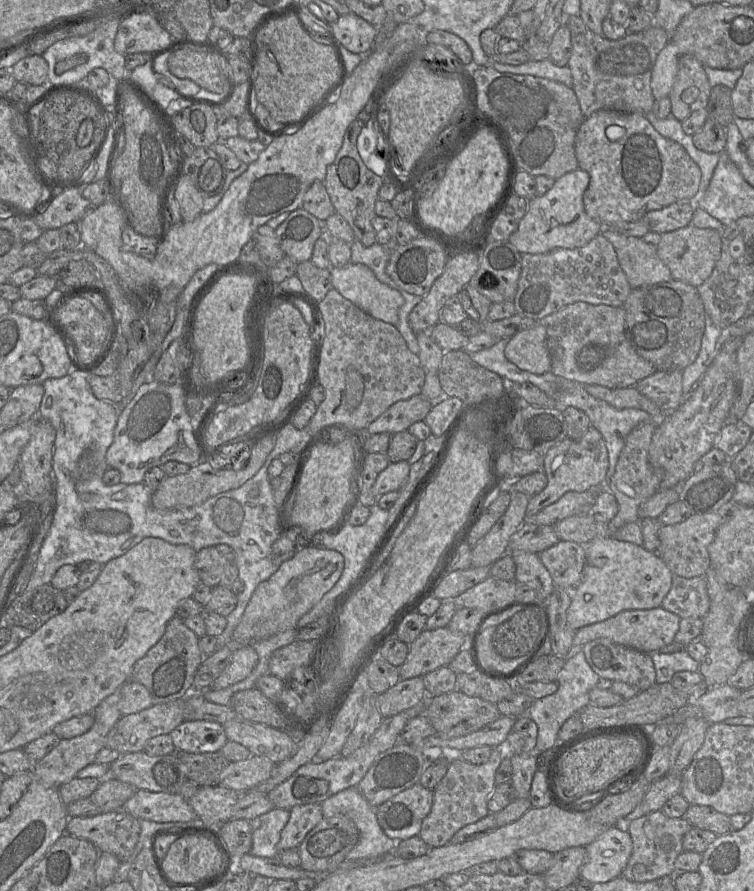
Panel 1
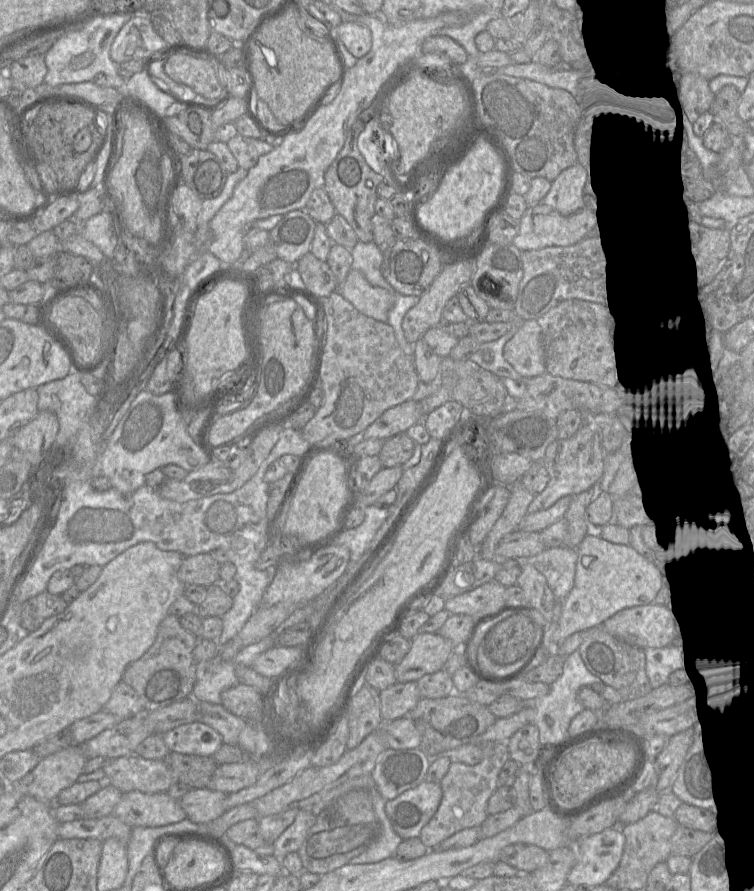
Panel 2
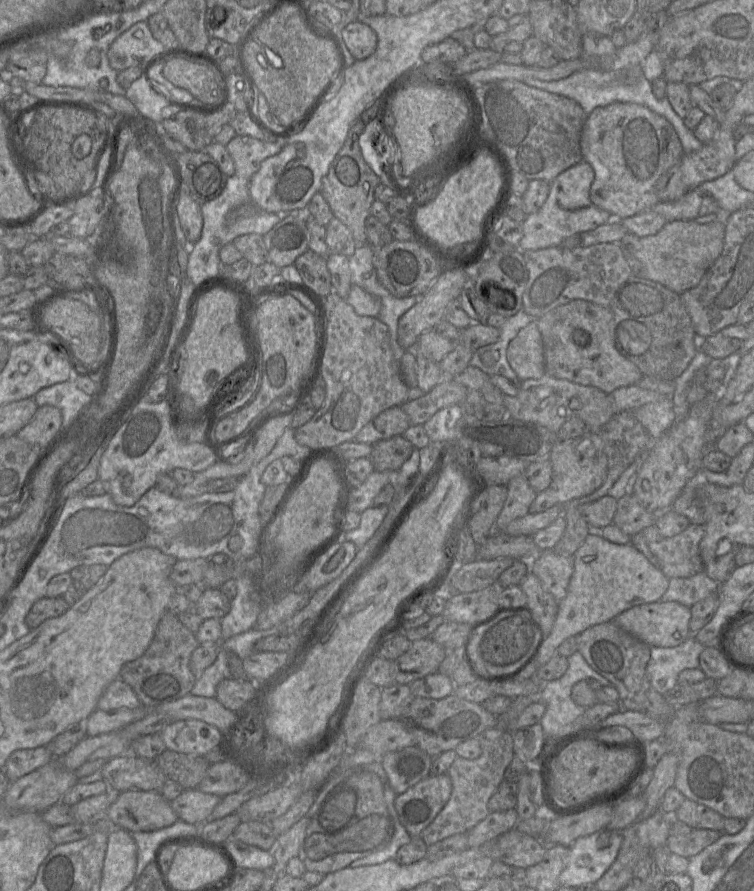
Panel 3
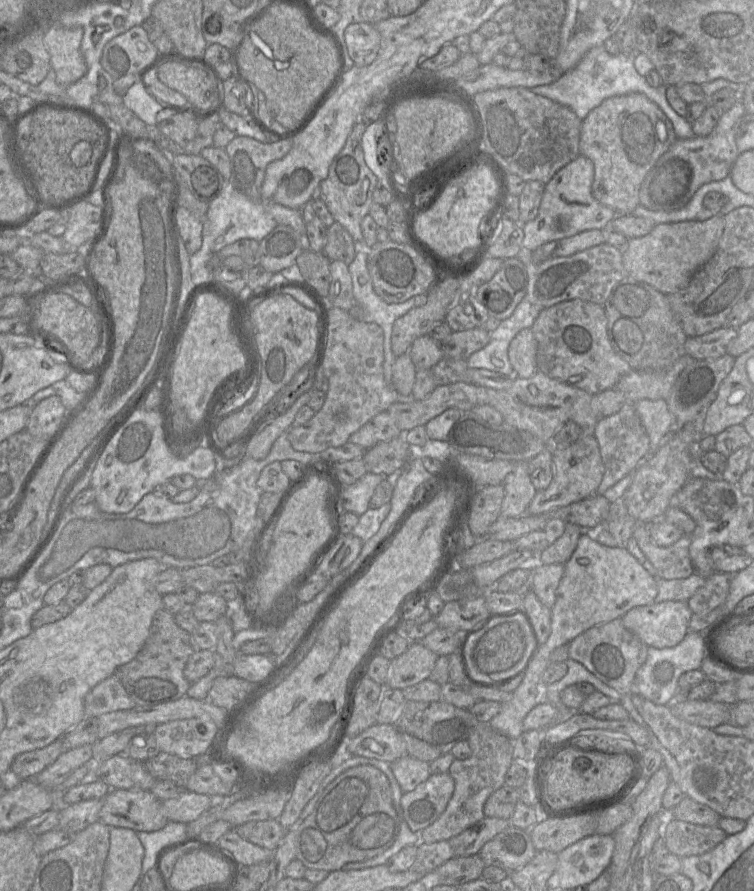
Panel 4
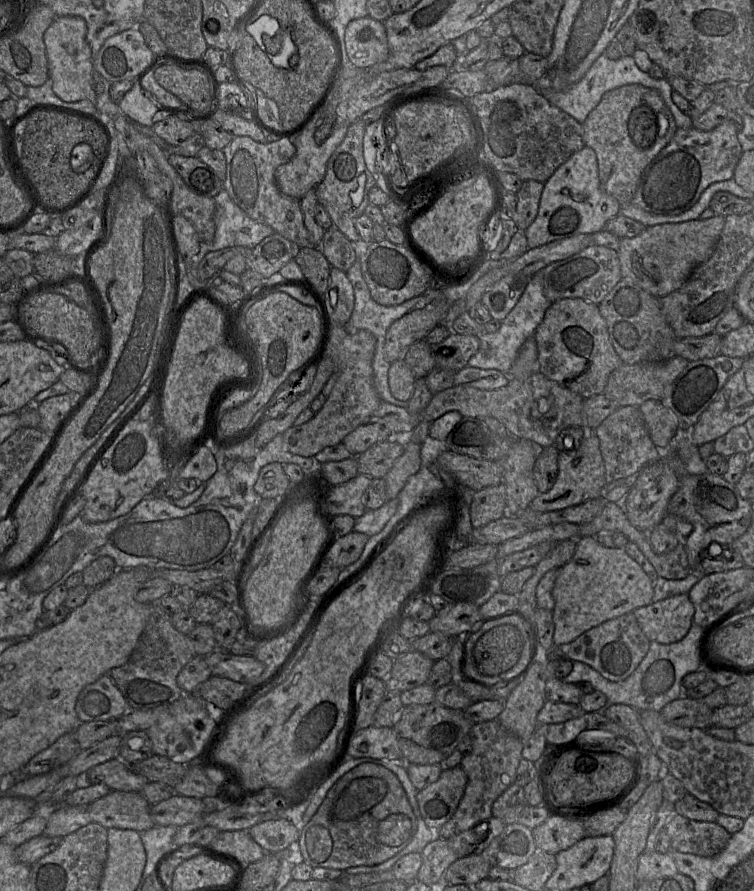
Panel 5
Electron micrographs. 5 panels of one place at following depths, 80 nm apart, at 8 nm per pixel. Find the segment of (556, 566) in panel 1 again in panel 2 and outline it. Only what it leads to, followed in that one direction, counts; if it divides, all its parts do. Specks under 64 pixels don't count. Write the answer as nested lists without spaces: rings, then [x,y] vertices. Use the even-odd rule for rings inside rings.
[[[562,545],[545,548],[530,561],[544,575],[555,597],[564,600],[575,583],[577,559],[577,549]]]

